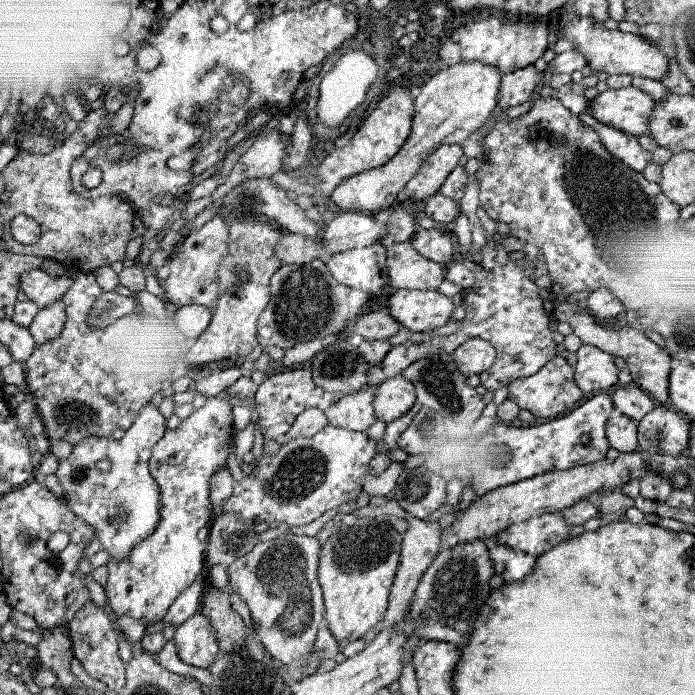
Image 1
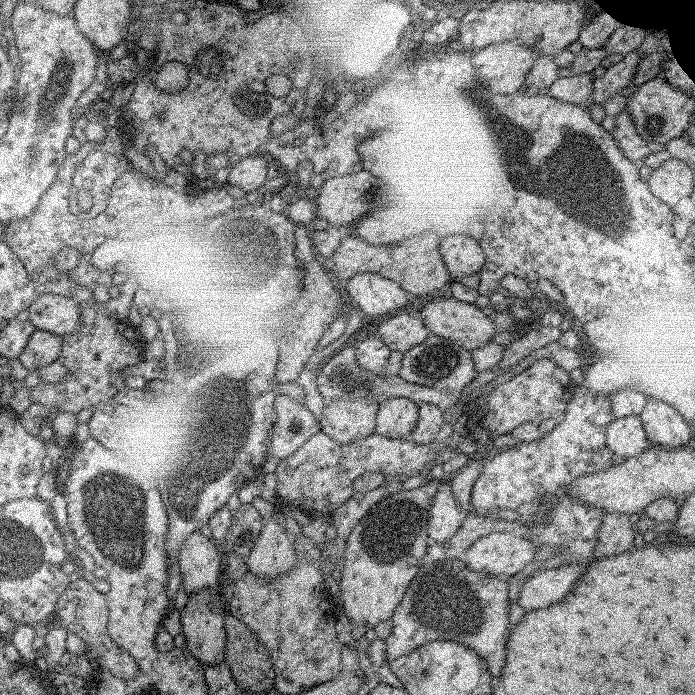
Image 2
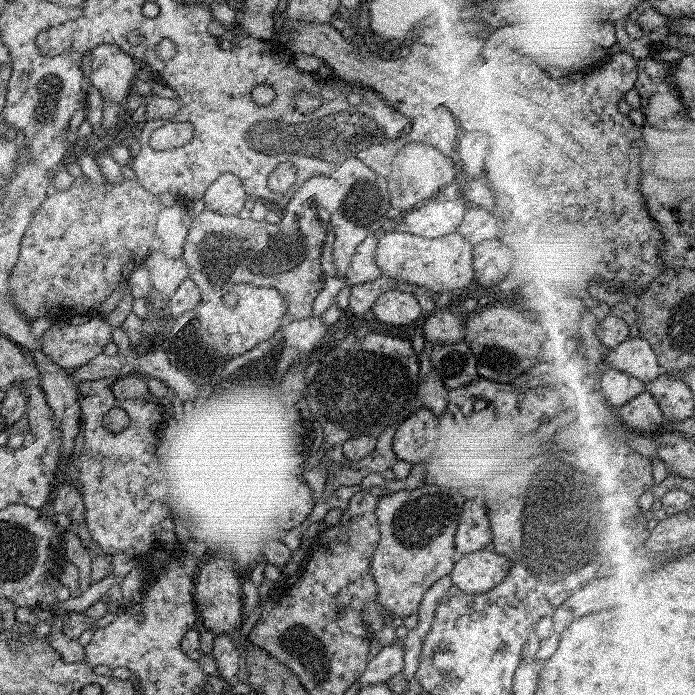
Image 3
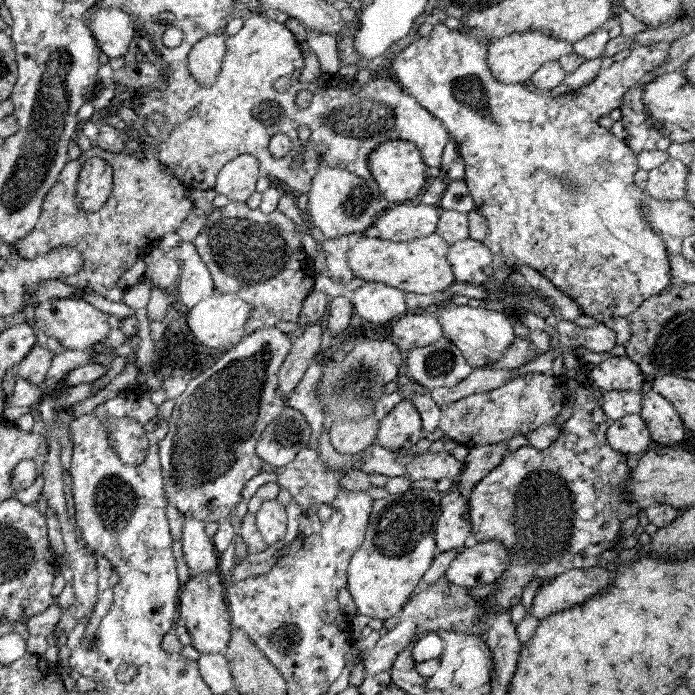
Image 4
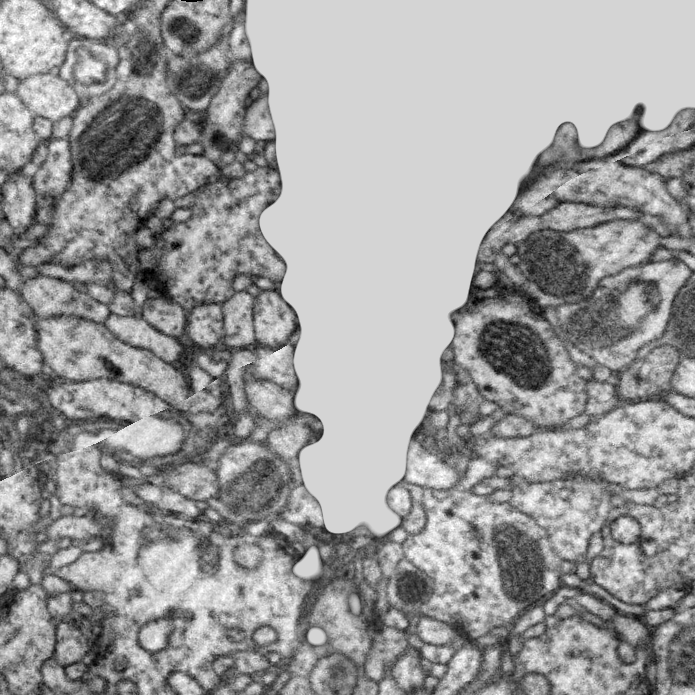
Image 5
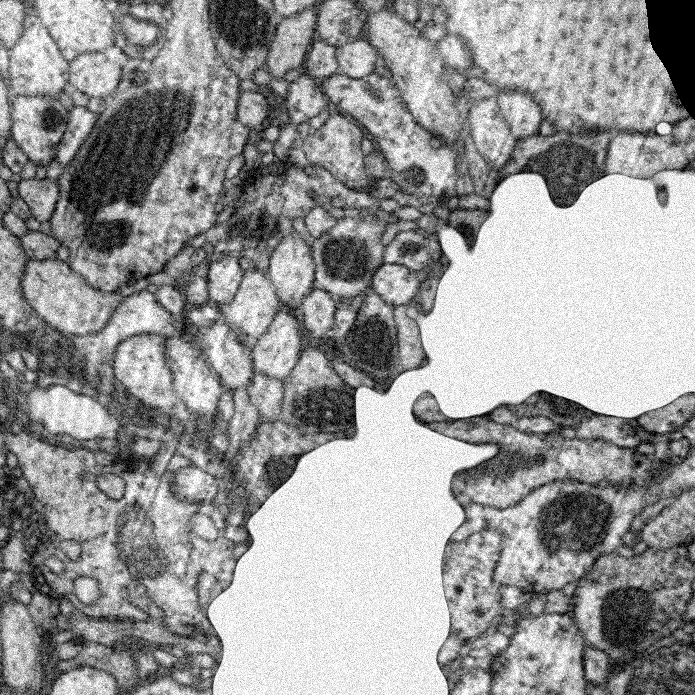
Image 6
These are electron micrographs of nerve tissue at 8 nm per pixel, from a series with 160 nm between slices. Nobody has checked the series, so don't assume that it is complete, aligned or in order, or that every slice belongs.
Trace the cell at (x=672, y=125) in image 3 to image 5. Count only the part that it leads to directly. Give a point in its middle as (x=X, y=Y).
(x=54, y=175)

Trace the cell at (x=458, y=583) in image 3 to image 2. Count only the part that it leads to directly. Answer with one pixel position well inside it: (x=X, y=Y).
(x=499, y=555)

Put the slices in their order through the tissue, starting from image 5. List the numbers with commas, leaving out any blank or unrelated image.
5, 1, 6, 2, 4, 3

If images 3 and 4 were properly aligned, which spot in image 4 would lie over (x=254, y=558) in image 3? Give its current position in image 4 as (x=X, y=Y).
(x=239, y=560)

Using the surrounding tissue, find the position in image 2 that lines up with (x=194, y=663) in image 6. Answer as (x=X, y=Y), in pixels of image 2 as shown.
(x=86, y=114)

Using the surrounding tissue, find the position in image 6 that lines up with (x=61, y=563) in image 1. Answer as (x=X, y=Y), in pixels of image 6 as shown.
(x=633, y=564)

